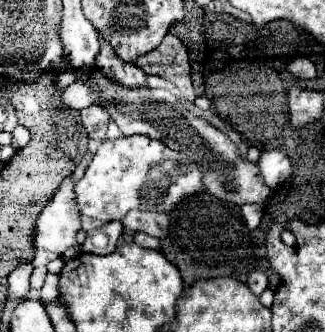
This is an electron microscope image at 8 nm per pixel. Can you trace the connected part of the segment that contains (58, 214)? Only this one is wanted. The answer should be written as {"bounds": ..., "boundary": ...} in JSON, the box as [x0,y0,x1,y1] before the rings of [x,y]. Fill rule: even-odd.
{"bounds":[33,174,81,250],"boundary":[[[73,174],[67,176],[53,198],[45,204],[33,228],[33,250],[69,248],[75,246],[75,236],[81,230],[81,212],[77,208]]]}

